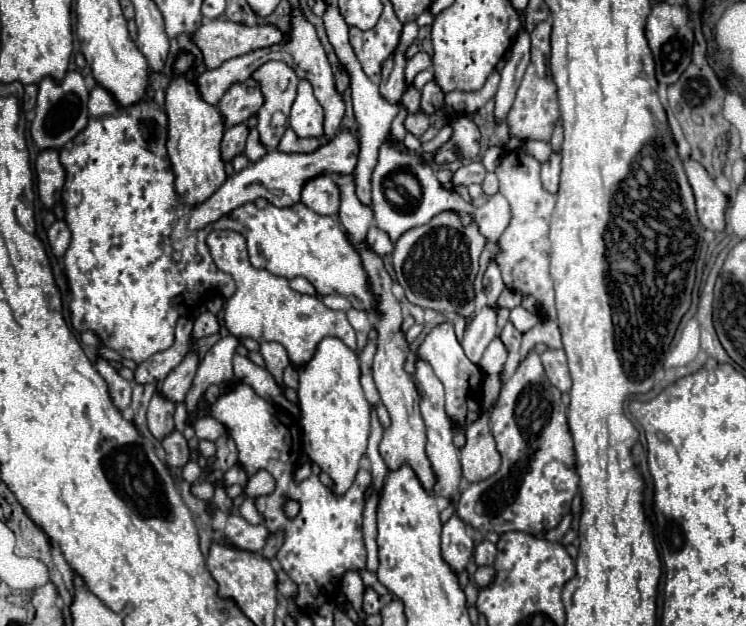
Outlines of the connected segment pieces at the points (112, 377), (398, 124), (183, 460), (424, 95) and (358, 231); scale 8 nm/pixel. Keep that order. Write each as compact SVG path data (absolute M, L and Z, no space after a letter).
M103 358L97 360L97 372L105 378L105 382L109 386L109 394L111 394L113 404L119 410L125 410L131 404L131 384L127 380L123 380L117 374L117 370L113 366L109 366L109 362L103 360Z
M401 106L401 112L399 112L399 116L393 120L393 124L391 124L391 136L389 136L389 140L391 142L403 142L403 138L405 138L405 128L403 128L403 116L407 116L407 110Z
M173 430L171 434L167 434L165 438L163 438L163 448L165 448L165 452L167 452L167 458L165 458L165 462L167 462L167 466L171 466L171 468L183 468L187 462L189 462L189 446L187 446L187 440L183 438L183 434L181 432L177 432L177 430Z
M430 81L421 92L421 110L427 114L437 112L444 106L444 94L435 81Z
M349 182L347 186L341 186L339 220L345 226L345 230L349 232L351 240L355 240L355 244L363 244L363 236L367 234L367 230L373 222L373 210L357 200L353 182Z

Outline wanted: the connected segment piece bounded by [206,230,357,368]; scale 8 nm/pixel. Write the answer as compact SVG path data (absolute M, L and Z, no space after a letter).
M213 230L207 236L206 243L217 268L231 274L237 284L235 294L227 300L225 306L225 326L233 336L253 338L259 344L279 342L287 350L291 364L297 368L305 366L313 358L317 344L327 336L343 340L345 346L351 350L357 348L355 330L349 324L345 312L329 310L319 298L295 292L289 286L289 280L283 276L275 276L267 270L253 268L247 256L245 238L239 232Z

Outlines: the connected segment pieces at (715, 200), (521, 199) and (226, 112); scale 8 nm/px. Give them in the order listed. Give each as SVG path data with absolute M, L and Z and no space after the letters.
M685 162L685 172L689 178L689 184L695 194L697 202L697 214L701 224L711 232L723 232L725 230L725 210L727 210L727 196L715 186L707 170L695 162Z
M525 150L507 154L495 170L499 178L499 192L509 200L513 214L511 224L499 238L499 254L495 256L495 262L501 268L503 280L511 290L517 290L523 296L535 296L541 304L541 314L555 318L553 280L549 276L549 218L555 208L557 196L543 190L539 170L541 164Z
M249 78L243 84L233 84L217 104L217 110L225 118L225 128L231 128L235 124L243 124L261 108L261 104L263 94L259 92L259 84Z

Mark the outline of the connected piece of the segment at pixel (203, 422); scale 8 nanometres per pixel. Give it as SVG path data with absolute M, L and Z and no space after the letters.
M205 416L195 422L195 436L199 440L217 440L219 436L225 434L225 426L217 420L211 420L211 416Z

